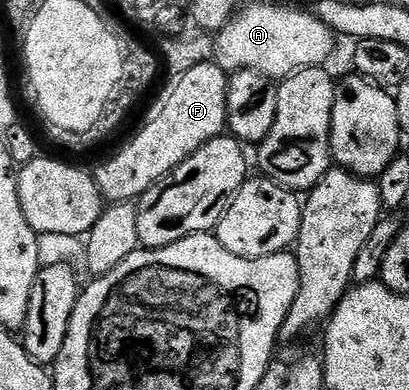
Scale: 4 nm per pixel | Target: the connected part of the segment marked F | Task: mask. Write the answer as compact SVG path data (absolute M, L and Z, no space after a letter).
M214 61L203 62L190 68L190 72L179 75L175 79L176 87L165 96L160 111L137 132L136 139L129 146L122 147L109 162L102 163L97 170L94 170L101 199L108 204L139 200L155 182L165 178L171 170L178 168L178 164L182 164L191 154L198 152L200 146L221 137L228 125L228 113L226 112L228 80L229 75L216 66Z

